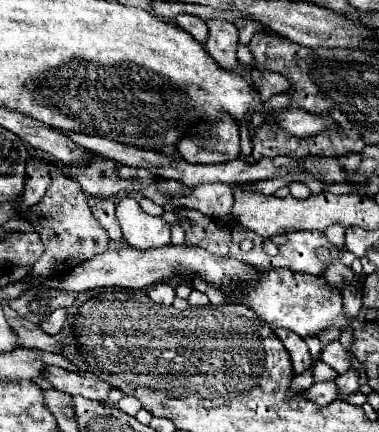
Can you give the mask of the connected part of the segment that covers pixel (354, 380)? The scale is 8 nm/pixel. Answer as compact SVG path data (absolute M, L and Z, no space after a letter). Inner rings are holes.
M351 367L345 375L339 375L335 379L335 383L337 383L337 399L347 401L349 395L353 395L353 393L359 391L359 371L355 371Z

